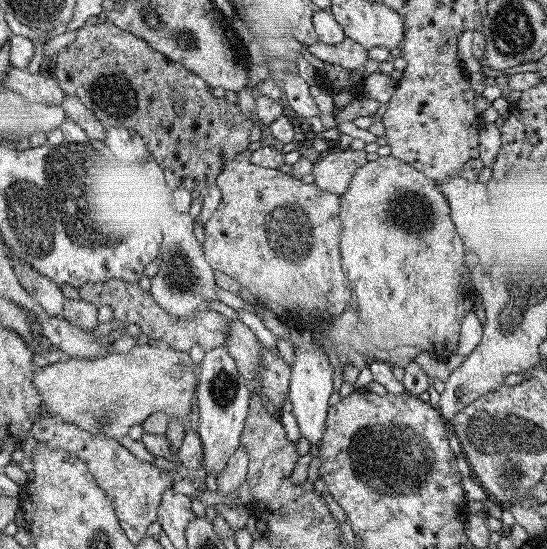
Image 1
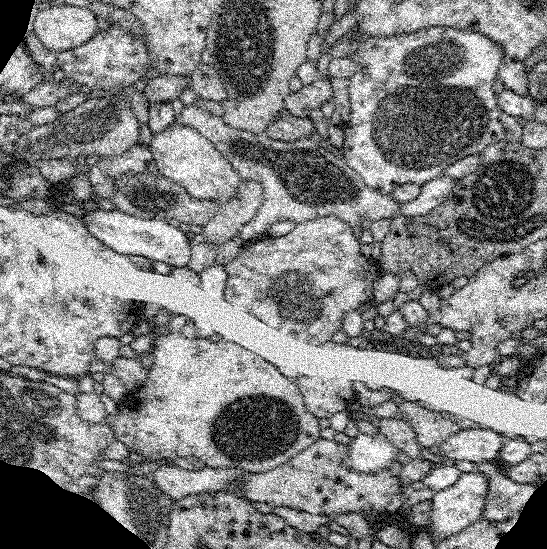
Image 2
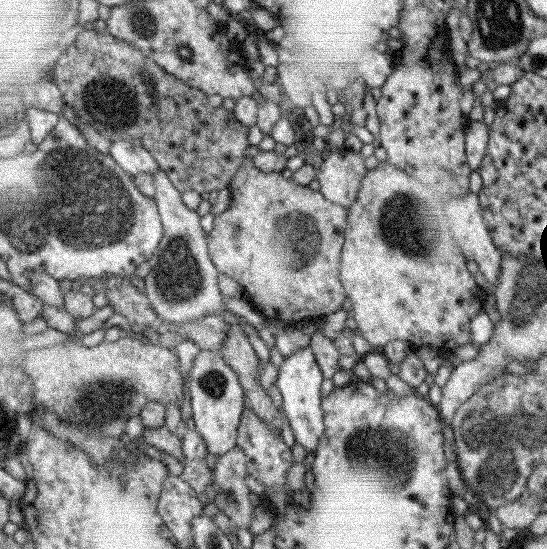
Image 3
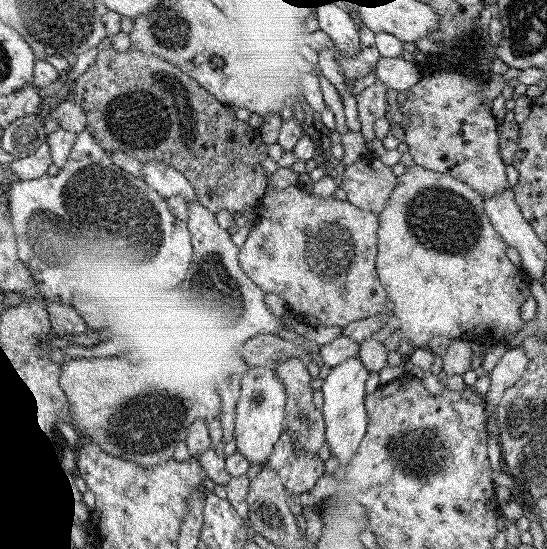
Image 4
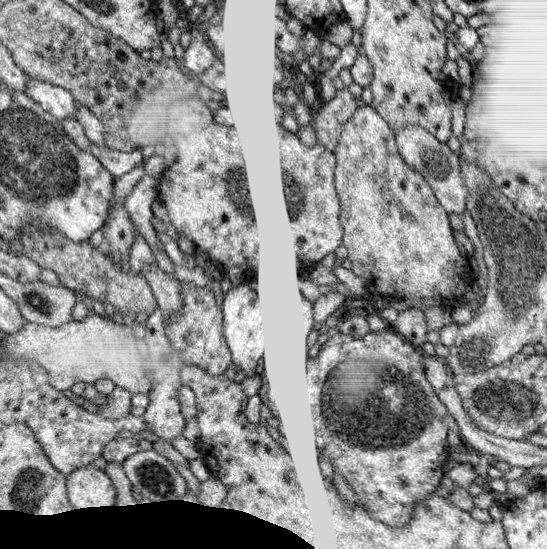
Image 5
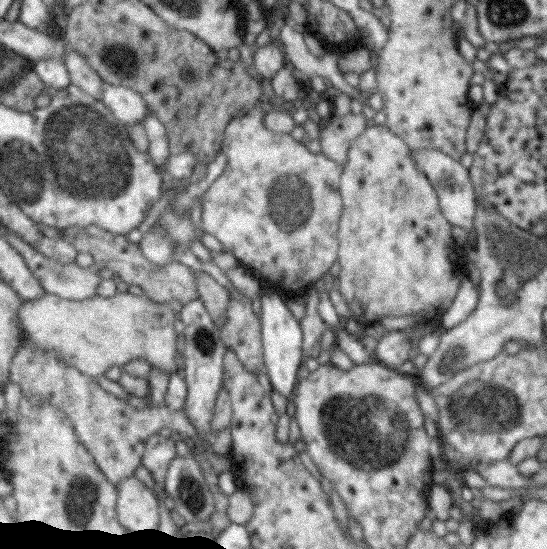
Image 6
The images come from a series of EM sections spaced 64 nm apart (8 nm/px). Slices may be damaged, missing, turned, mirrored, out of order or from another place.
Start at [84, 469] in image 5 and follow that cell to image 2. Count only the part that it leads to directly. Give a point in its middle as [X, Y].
[65, 26]

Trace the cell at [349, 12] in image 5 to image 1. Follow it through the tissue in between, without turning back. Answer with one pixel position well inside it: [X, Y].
[348, 54]

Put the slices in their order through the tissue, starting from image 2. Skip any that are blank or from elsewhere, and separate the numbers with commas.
2, 4, 3, 1, 6, 5

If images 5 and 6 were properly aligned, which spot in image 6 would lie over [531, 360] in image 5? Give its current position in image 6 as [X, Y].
[516, 360]

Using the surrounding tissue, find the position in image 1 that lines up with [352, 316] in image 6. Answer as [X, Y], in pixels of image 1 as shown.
[380, 344]

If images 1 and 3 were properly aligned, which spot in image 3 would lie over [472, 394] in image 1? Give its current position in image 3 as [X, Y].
[476, 388]

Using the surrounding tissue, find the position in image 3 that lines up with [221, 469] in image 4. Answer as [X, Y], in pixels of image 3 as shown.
[178, 448]

